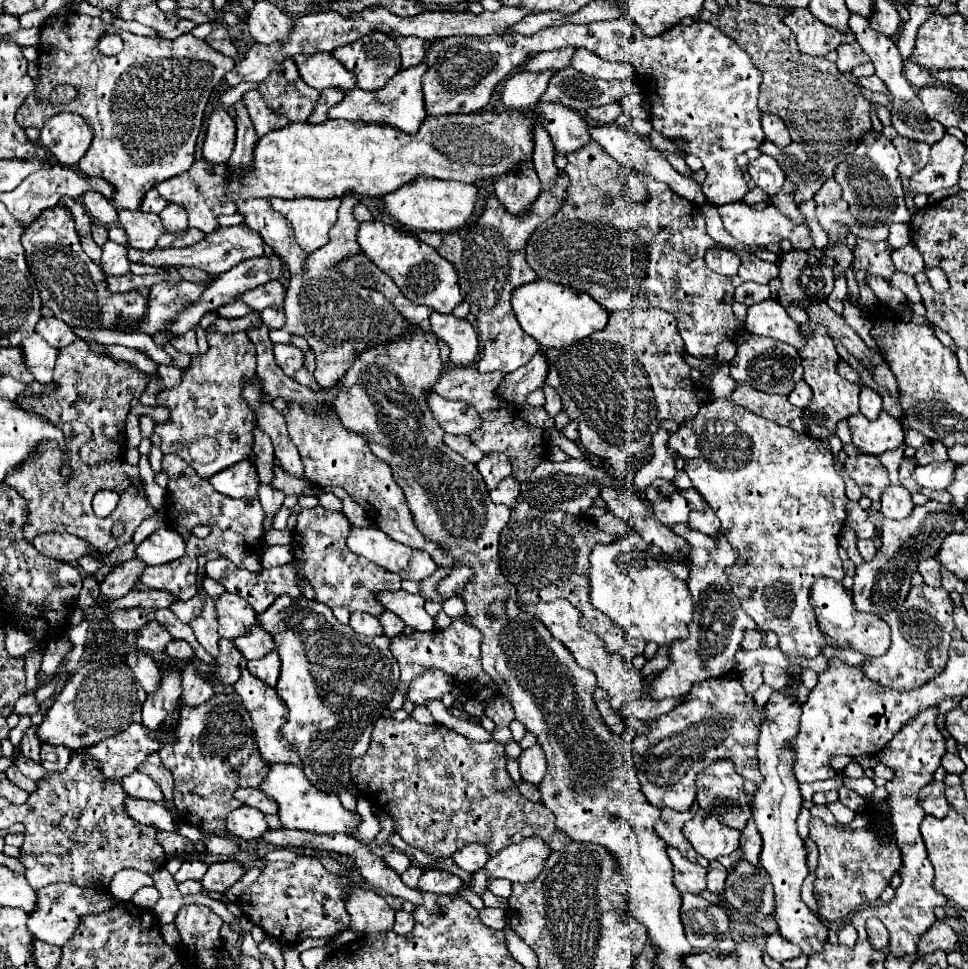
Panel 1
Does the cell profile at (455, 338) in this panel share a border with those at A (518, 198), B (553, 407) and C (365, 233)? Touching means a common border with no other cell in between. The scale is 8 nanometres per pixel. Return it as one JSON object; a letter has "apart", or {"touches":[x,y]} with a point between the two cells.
{"A":"apart","B":"apart","C":{"touches":[441,313]}}

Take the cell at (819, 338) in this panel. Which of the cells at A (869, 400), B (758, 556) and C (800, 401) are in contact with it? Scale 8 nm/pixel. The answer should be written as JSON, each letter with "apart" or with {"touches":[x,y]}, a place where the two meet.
{"A":{"touches":[858,400]},"B":{"touches":[813,437]},"C":{"touches":[810,391]}}

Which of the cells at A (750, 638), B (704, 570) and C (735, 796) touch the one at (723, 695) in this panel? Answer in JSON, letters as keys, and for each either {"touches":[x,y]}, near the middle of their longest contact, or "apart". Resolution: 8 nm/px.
{"A":"apart","B":{"touches":[702,680]},"C":{"touches":[708,766]}}

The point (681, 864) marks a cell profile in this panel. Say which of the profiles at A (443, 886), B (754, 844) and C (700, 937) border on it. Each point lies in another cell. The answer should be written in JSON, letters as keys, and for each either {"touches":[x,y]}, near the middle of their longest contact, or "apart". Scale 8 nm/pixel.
{"A":"apart","B":"apart","C":{"touches":[691,893]}}

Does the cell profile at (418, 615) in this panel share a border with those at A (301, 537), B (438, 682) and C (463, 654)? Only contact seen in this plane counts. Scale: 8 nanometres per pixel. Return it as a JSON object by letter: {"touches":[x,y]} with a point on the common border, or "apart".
{"A":{"touches":[381,591]},"B":"apart","C":{"touches":[425,631]}}

